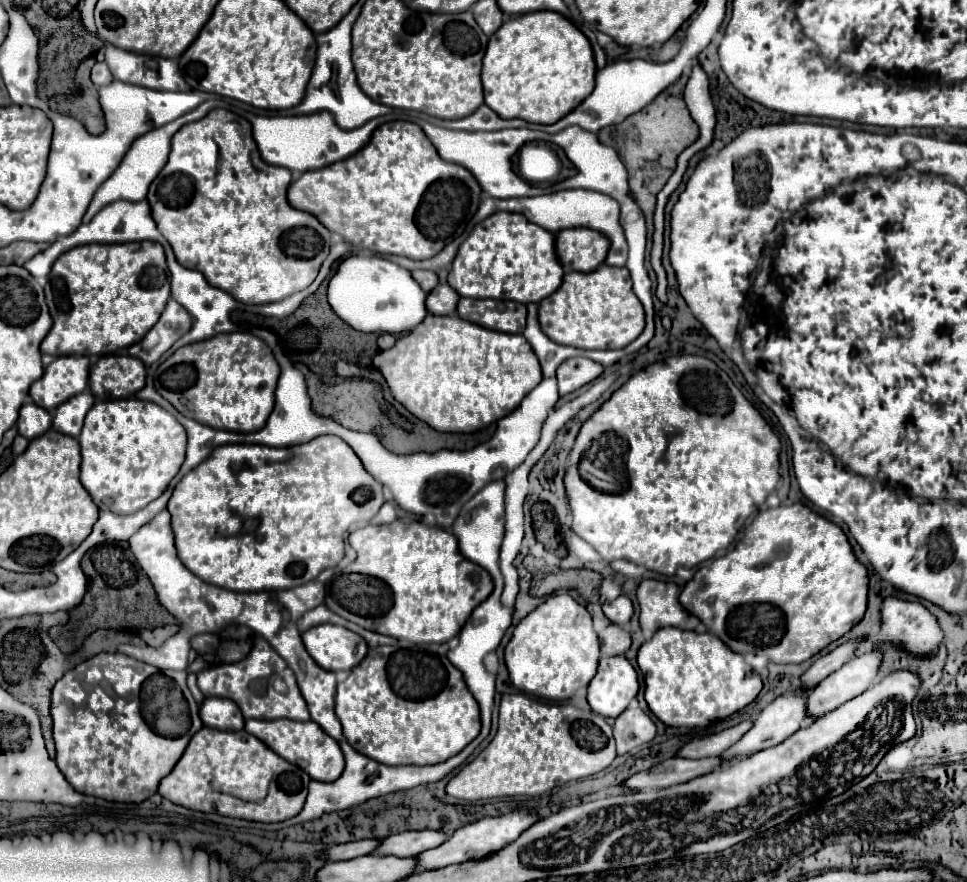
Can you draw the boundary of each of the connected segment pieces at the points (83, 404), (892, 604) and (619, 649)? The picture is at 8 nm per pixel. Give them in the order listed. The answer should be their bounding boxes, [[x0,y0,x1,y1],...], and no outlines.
[[54,392,94,438],[868,596,942,656],[600,624,630,656]]

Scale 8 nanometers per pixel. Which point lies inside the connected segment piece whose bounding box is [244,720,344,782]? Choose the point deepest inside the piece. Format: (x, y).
(304, 744)

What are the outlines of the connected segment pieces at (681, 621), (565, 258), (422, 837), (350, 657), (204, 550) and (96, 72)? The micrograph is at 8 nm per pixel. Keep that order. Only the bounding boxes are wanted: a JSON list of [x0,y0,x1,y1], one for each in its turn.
[[636,580,700,638],[556,228,610,272],[372,830,444,858],[302,624,368,672],[168,436,382,592],[92,62,114,86]]

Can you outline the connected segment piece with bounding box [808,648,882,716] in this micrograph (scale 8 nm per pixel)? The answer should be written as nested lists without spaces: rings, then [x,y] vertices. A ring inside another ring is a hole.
[[[874,648],[824,678],[808,696],[808,716],[824,716],[868,690],[880,678],[880,664],[882,648]]]

